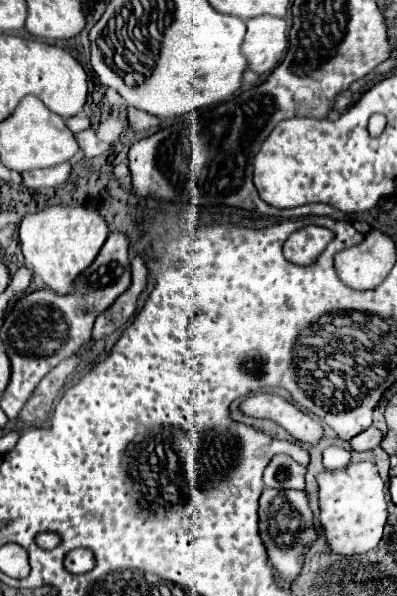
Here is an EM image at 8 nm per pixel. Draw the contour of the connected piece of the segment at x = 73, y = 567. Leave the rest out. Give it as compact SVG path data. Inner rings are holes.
M85 548L70 551L64 559L64 566L72 574L79 575L89 572L96 562L92 552Z

